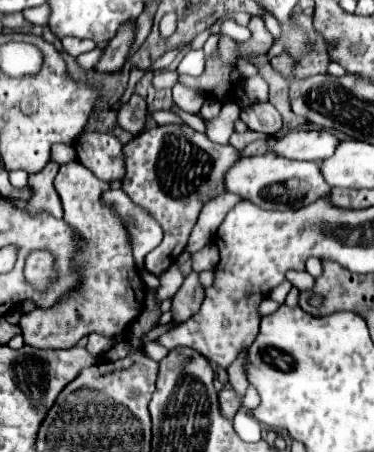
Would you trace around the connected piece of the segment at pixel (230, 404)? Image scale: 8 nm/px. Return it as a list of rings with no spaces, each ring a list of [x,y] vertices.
[[[237,392],[231,394],[219,394],[219,406],[221,406],[221,414],[225,414],[227,418],[233,418],[237,414],[237,410],[241,408],[243,398]]]

